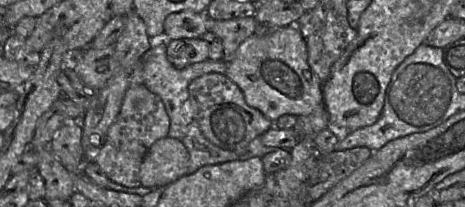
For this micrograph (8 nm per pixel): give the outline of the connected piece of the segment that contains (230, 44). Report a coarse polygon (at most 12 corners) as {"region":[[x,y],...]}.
{"region":[[254,17],[212,20],[211,32],[223,46],[223,61],[258,34]]}

